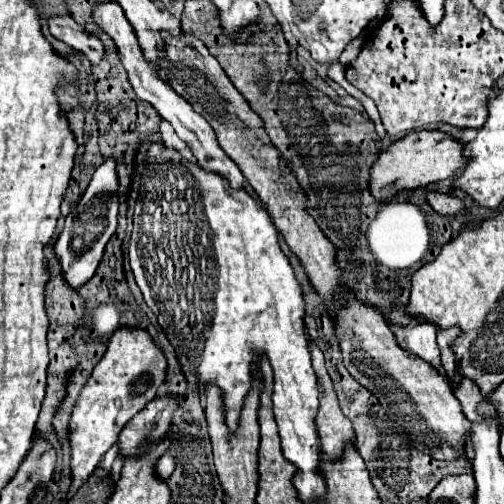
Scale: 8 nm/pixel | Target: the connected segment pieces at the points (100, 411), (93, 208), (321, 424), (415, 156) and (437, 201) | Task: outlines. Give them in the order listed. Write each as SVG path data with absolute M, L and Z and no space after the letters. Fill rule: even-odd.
M121 326L113 332L107 352L95 366L89 382L81 390L71 414L71 472L73 484L69 496L79 490L89 474L103 460L103 454L117 442L125 424L151 402L165 382L167 358L147 330Z
M109 156L101 166L95 168L91 182L77 202L75 212L71 212L65 218L65 226L61 236L55 242L55 252L61 260L61 268L65 274L65 280L73 286L79 288L83 286L97 270L97 264L103 256L105 244L117 230L117 214L119 214L119 176L117 176L117 162L113 156Z
M309 340L309 352L313 358L313 370L317 374L317 384L319 384L319 410L317 410L317 432L319 432L319 442L323 452L329 458L337 458L341 452L341 446L347 440L353 440L353 426L351 422L343 416L337 396L333 392L333 382L325 370L325 360L323 352Z
M417 130L409 132L405 138L393 142L379 160L371 166L371 194L379 202L387 202L399 190L411 190L419 186L427 186L431 182L439 182L445 178L457 176L465 168L465 144L457 138L451 138L443 130Z
M427 192L427 202L429 206L439 212L439 214L445 214L445 216L451 216L451 214L457 214L457 212L463 212L463 202L451 194L441 194L441 192Z

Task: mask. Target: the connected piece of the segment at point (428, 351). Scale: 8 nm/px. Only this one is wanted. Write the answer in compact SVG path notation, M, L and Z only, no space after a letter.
M419 322L413 328L397 326L397 324L389 324L389 328L393 330L393 334L395 334L401 348L417 354L419 358L429 362L433 368L437 364L441 364L439 362L439 346L435 342L437 326L425 326L423 322Z

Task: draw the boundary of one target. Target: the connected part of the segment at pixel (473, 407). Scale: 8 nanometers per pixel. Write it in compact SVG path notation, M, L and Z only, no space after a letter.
M461 378L461 382L449 382L453 386L453 394L457 396L457 400L461 402L461 408L463 408L463 414L467 420L475 422L477 420L477 404L481 402L481 394L479 394L479 388L473 380L469 378Z

